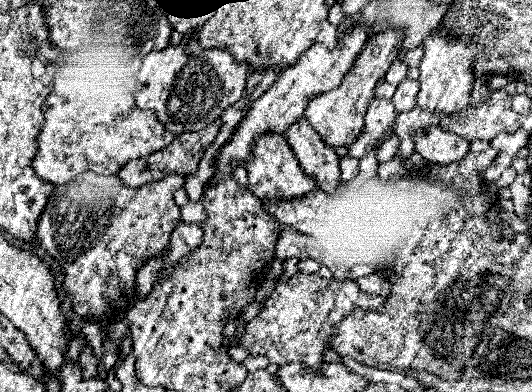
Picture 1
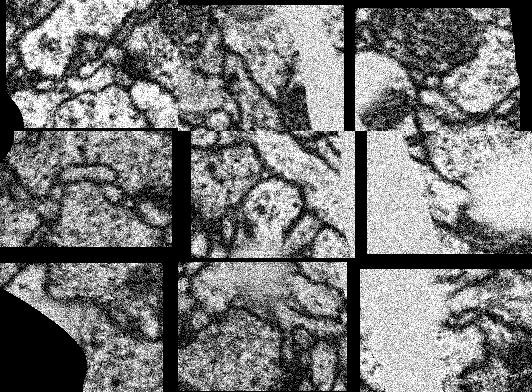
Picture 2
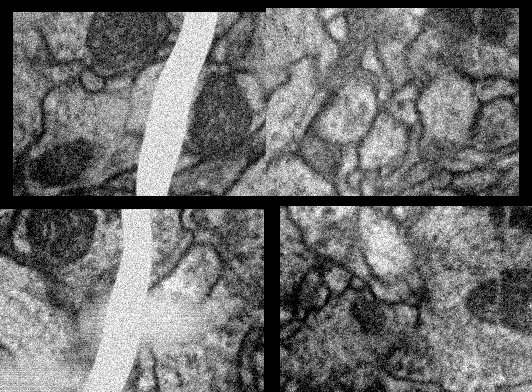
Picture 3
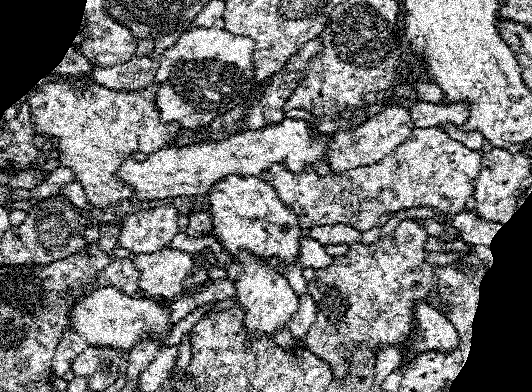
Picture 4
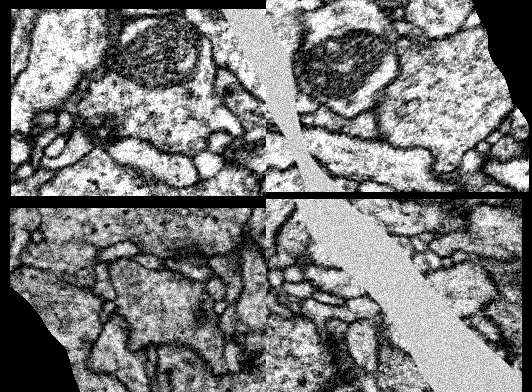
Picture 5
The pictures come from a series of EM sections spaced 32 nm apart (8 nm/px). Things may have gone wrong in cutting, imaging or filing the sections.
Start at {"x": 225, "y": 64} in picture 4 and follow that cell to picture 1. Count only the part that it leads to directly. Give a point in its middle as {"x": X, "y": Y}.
{"x": 187, "y": 87}

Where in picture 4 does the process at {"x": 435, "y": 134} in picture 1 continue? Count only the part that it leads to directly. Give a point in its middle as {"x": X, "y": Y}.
{"x": 143, "y": 354}

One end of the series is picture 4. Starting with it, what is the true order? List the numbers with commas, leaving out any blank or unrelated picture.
4, 3, 2, 5, 1

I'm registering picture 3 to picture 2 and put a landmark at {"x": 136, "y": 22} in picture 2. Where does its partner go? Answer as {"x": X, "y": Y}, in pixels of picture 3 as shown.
{"x": 55, "y": 297}

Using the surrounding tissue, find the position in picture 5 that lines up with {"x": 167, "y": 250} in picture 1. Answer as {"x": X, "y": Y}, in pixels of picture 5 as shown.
{"x": 162, "y": 157}

